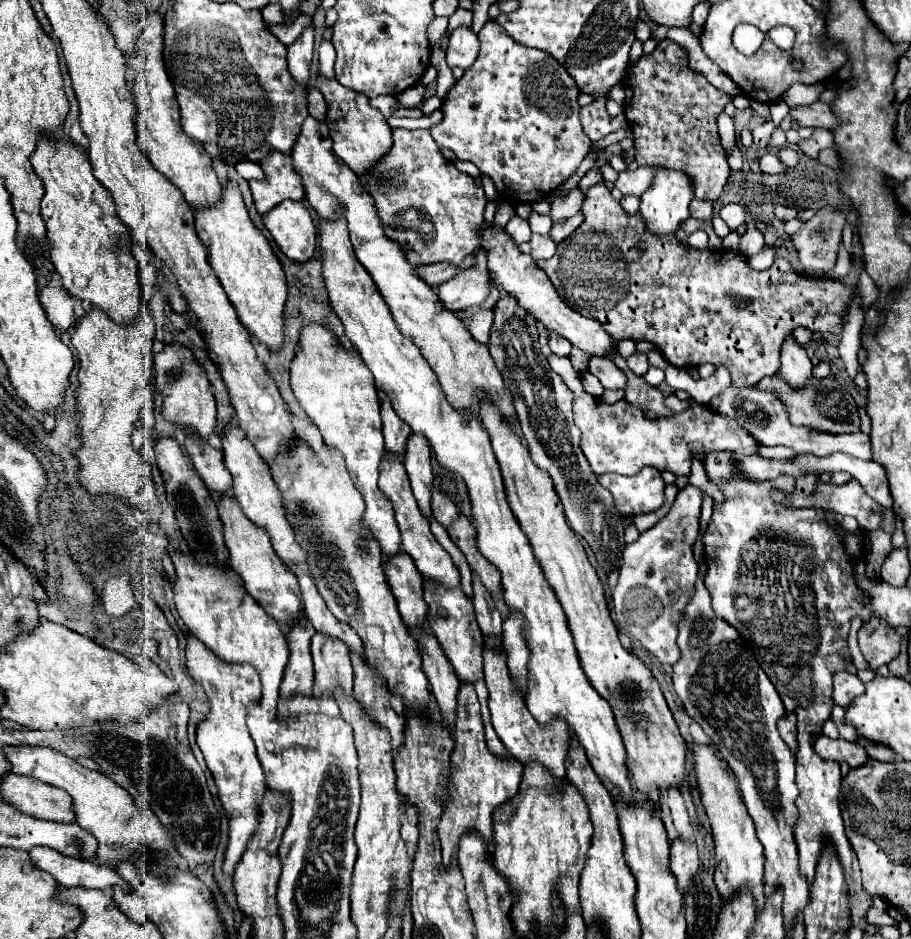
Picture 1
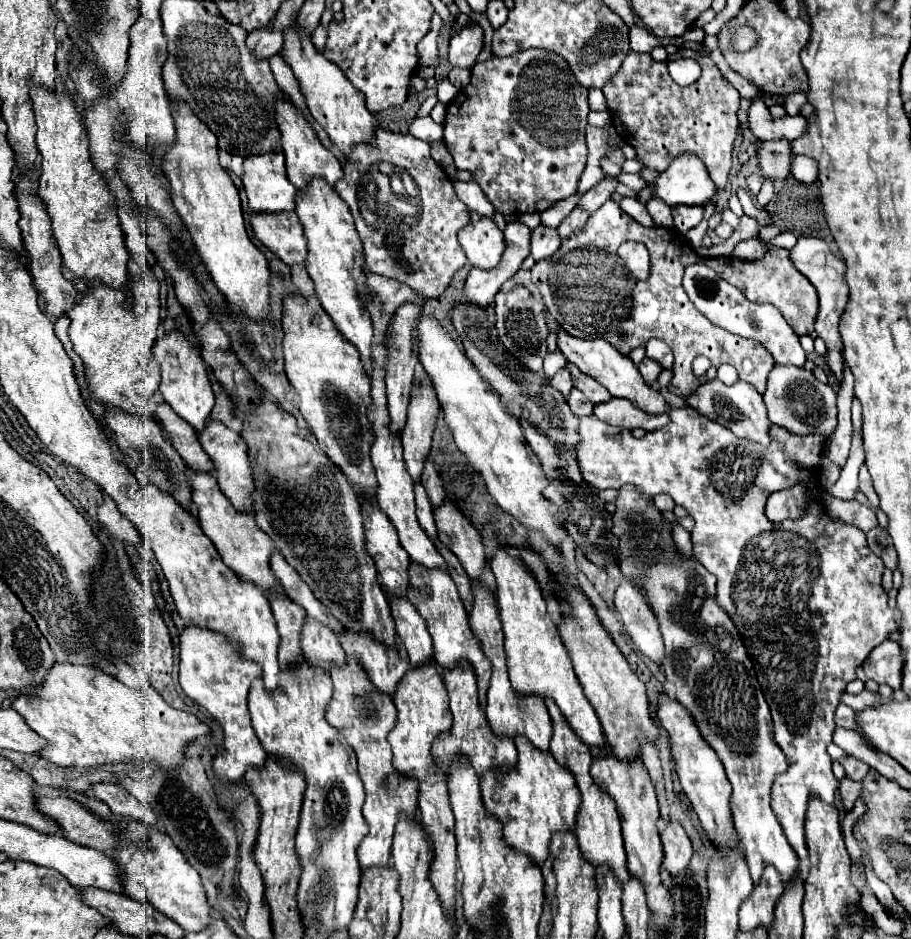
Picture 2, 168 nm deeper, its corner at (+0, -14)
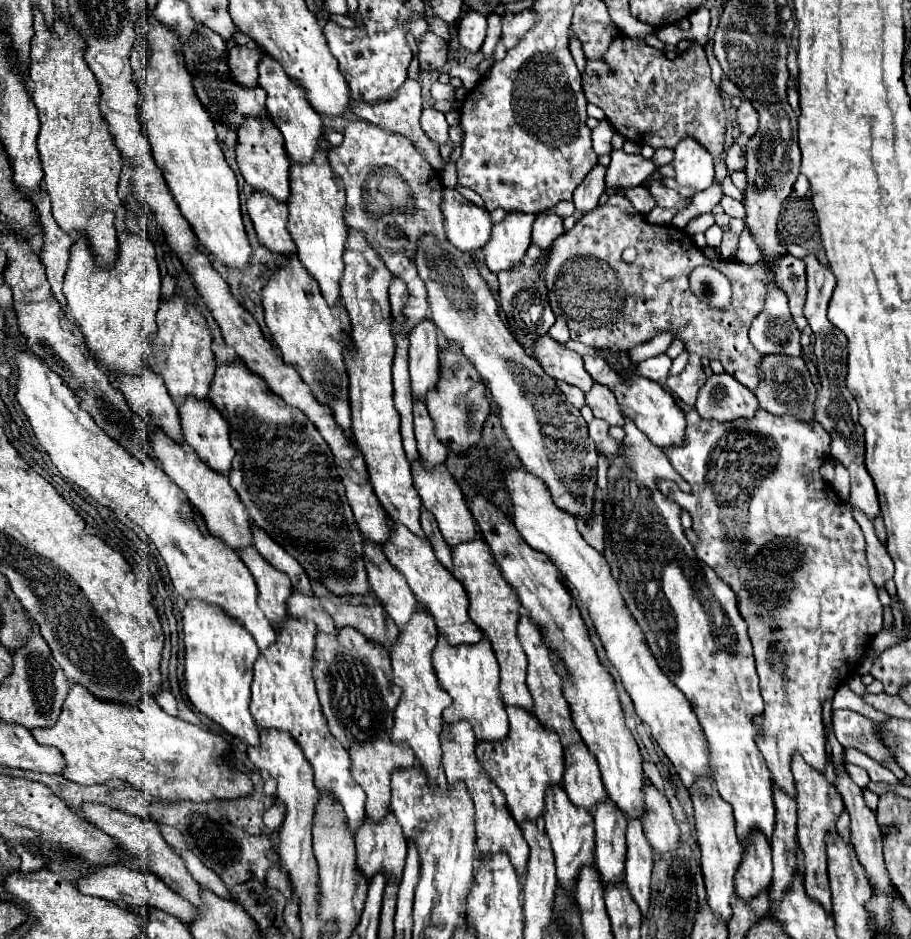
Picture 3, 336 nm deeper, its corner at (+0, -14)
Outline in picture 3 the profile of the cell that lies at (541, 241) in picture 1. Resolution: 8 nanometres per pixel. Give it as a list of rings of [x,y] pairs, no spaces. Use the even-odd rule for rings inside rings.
[[[539,214],[533,224],[533,244],[537,244],[541,250],[547,250],[563,232],[561,216]]]

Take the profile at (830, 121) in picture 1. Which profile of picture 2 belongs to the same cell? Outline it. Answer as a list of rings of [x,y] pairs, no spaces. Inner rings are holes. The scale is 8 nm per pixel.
[[[755,98],[749,108],[749,128],[759,140],[795,140],[807,128],[807,118],[803,116],[785,116],[785,118],[771,118],[767,106]]]

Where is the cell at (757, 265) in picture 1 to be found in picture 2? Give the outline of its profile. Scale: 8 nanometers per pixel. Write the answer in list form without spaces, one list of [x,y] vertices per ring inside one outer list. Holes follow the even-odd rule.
[[[799,238],[797,246],[791,250],[791,260],[795,264],[795,268],[805,274],[809,278],[809,282],[815,286],[817,290],[817,296],[819,296],[819,312],[817,312],[817,318],[815,318],[815,332],[819,334],[819,338],[823,338],[823,342],[827,344],[827,368],[829,368],[829,374],[835,378],[837,384],[843,382],[843,342],[841,342],[841,336],[839,336],[839,330],[837,330],[837,324],[839,324],[839,316],[845,308],[845,302],[847,302],[847,284],[843,282],[845,280],[845,266],[843,266],[843,260],[835,258],[831,252],[829,252],[829,246],[819,240],[819,238]]]

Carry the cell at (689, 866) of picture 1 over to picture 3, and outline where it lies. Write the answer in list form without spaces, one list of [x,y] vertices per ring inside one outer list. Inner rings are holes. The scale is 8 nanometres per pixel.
[[[649,782],[645,786],[645,806],[647,818],[643,818],[643,830],[655,854],[663,856],[669,852],[677,852],[681,844],[679,826],[671,816],[671,806],[667,798]]]

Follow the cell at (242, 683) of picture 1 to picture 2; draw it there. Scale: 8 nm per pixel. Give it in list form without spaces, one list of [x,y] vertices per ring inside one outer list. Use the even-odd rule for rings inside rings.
[[[185,626],[181,632],[181,664],[179,664],[179,684],[187,698],[203,706],[221,726],[225,734],[223,754],[213,760],[213,770],[221,780],[239,782],[249,766],[263,766],[267,752],[259,746],[259,738],[251,728],[251,718],[247,710],[247,694],[251,682],[261,674],[261,666],[247,658],[235,654],[235,646],[215,634],[213,630],[203,630],[199,626]]]

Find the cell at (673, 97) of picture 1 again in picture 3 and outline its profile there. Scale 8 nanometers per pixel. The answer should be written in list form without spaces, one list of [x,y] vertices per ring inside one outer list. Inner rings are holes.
[[[619,36],[611,42],[607,56],[587,62],[587,70],[583,76],[583,92],[589,102],[599,106],[611,126],[625,138],[635,144],[647,144],[651,148],[675,148],[683,138],[695,138],[703,148],[711,152],[717,160],[725,150],[725,130],[727,130],[727,114],[723,106],[723,96],[719,88],[711,80],[711,70],[701,46],[693,46],[683,52],[679,58],[669,60],[661,50],[647,46],[645,42],[627,42],[627,38]]]

